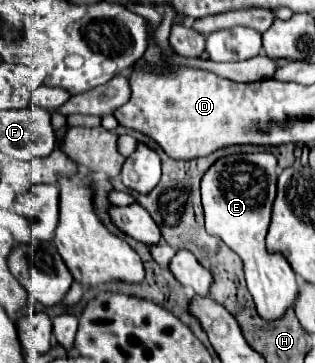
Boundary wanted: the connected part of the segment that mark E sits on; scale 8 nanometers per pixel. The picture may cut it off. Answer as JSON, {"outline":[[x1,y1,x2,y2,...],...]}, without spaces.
{"outline":[[270,152,224,156,206,170,206,174,202,176,200,188,202,188,202,206,204,206,204,216,206,216,206,232,222,238,242,258,246,284,256,302,258,314,262,318,280,318,280,314,284,314,284,310,294,304,296,294,298,294,298,284,296,284,296,276,288,260,280,252,268,252,266,242,264,242,266,230,270,224,272,202,276,196,276,156]]}

